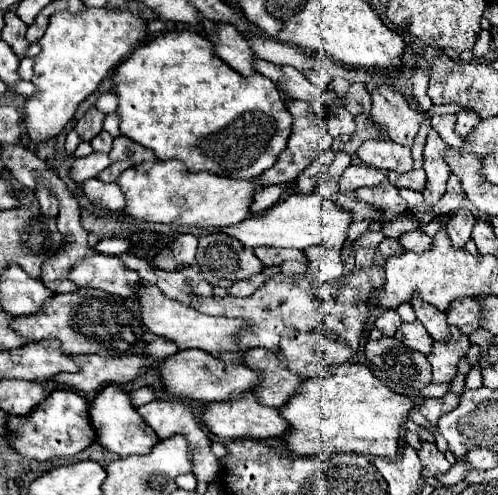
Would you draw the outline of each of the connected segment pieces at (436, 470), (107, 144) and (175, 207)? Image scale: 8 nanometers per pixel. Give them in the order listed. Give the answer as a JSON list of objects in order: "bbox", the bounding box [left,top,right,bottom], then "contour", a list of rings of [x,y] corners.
[{"bbox":[418,442,450,478],"contour":[[[422,442],[422,448],[418,450],[418,456],[422,460],[422,474],[426,478],[436,478],[440,476],[440,470],[442,472],[448,472],[450,470],[450,462],[446,460],[446,456],[436,448],[436,444],[430,444],[430,442]]]},{"bbox":[90,132,112,152],"contour":[[[100,132],[98,136],[94,136],[94,140],[90,140],[90,144],[92,144],[92,148],[94,150],[100,150],[100,152],[110,152],[110,148],[112,148],[112,136],[108,134],[108,132]]]},{"bbox":[118,160,262,228],"contour":[[[156,160],[156,162],[142,162],[134,168],[128,168],[126,172],[120,174],[118,178],[120,188],[126,192],[126,214],[138,218],[138,220],[148,220],[148,222],[166,222],[166,224],[186,224],[186,226],[198,226],[198,228],[218,228],[218,226],[232,226],[238,224],[242,220],[246,220],[250,216],[250,206],[254,202],[254,194],[256,190],[260,190],[262,186],[258,186],[258,180],[230,180],[230,178],[222,178],[222,176],[214,176],[212,172],[190,172],[186,166],[180,164],[180,160]]]}]

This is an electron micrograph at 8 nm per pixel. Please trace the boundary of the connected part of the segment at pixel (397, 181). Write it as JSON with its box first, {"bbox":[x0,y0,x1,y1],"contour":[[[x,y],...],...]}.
{"bbox":[388,170,426,190],"contour":[[[412,170],[406,174],[388,172],[388,182],[396,188],[412,188],[412,190],[424,190],[426,186],[426,172],[424,170]]]}

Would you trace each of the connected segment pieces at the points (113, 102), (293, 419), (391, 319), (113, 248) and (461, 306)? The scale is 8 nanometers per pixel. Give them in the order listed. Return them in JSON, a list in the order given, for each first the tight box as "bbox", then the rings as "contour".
[{"bbox":[96,92,118,114],"contour":[[[106,92],[106,94],[102,94],[100,100],[96,102],[96,106],[98,106],[104,114],[114,112],[114,110],[118,108],[118,96],[116,96],[116,92]]]},{"bbox":[280,364,412,460],"contour":[[[342,364],[330,378],[304,380],[280,414],[290,424],[286,442],[296,456],[326,460],[330,454],[370,454],[396,460],[402,450],[404,420],[412,408],[412,398],[392,392],[368,366]]]},{"bbox":[376,310,402,336],"contour":[[[390,310],[390,312],[384,312],[378,320],[376,320],[376,328],[384,334],[384,336],[394,336],[394,332],[400,328],[402,320],[398,316],[398,312]]]},{"bbox":[92,238,130,254],"contour":[[[100,238],[92,250],[98,254],[124,254],[130,248],[130,241],[122,238]]]},{"bbox":[446,296,482,334],"contour":[[[482,296],[470,298],[470,300],[456,300],[450,304],[450,310],[446,312],[448,324],[458,326],[462,334],[472,334],[480,328],[482,322]]]}]

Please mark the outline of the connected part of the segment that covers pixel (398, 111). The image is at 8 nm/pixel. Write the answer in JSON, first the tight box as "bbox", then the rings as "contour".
{"bbox":[370,86,426,146],"contour":[[[376,86],[370,90],[370,96],[372,118],[388,126],[388,136],[394,142],[410,146],[426,114],[416,114],[414,110],[410,110],[406,100],[390,86]]]}

